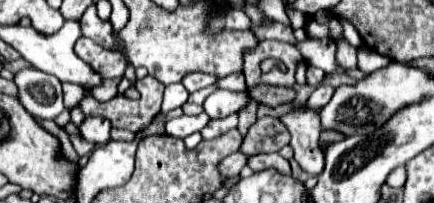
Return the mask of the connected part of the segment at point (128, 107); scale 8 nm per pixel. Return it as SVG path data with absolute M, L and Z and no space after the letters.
M156 80L156 92L154 96L148 96L148 102L154 104L152 106L142 106L142 102L138 100L130 100L126 96L122 98L114 98L108 102L98 102L92 96L86 96L80 102L80 108L86 116L104 116L112 122L112 128L120 128L120 130L130 130L134 134L142 134L150 122L156 118L156 114L160 112L160 104L162 104L162 94L164 94L164 84Z

